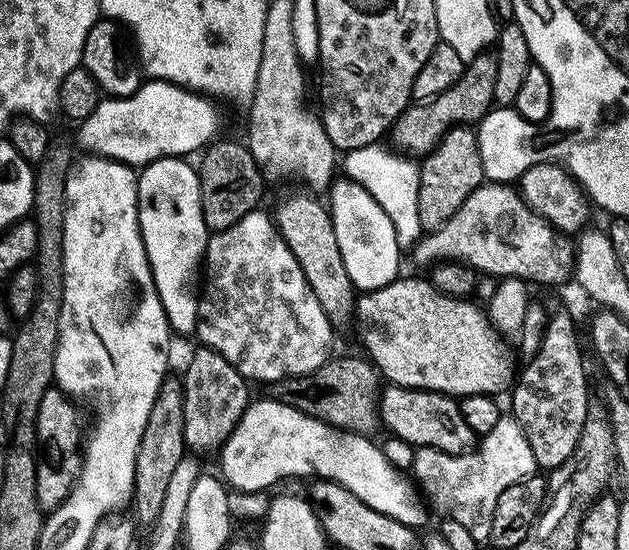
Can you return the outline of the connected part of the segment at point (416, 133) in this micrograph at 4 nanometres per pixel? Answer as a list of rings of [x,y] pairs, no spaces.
[[[492,53],[481,54],[468,63],[461,80],[432,101],[410,105],[391,131],[391,139],[402,155],[421,160],[432,154],[440,142],[457,126],[476,127],[495,110],[495,83],[499,80],[499,64]]]

